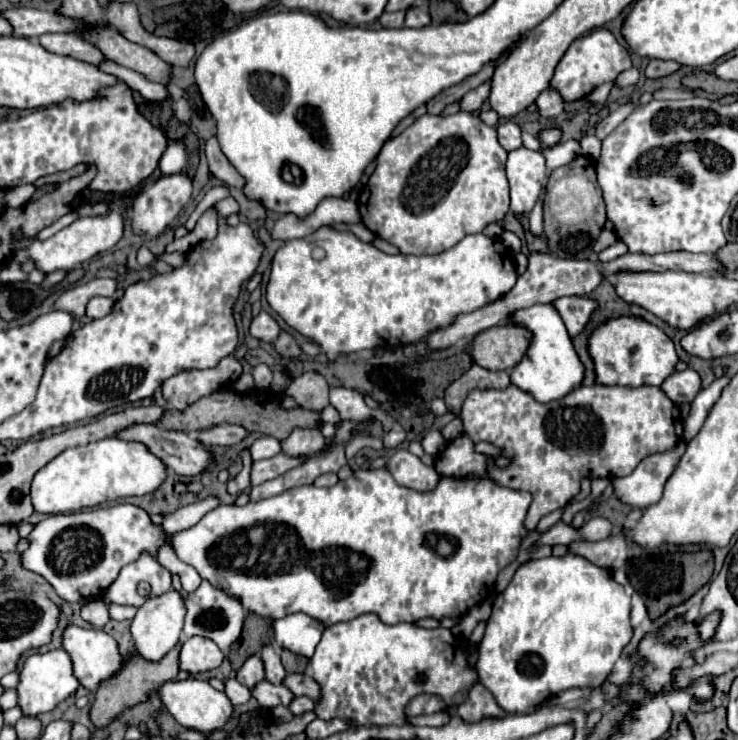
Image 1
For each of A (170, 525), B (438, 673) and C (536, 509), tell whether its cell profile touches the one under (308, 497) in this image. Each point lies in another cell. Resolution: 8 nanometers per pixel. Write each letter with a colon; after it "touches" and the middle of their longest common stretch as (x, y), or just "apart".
A: touches (196, 523)
B: touches (377, 615)
C: touches (516, 489)

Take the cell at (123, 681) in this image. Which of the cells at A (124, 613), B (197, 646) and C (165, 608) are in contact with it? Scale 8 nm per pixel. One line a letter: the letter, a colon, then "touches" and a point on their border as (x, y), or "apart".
A: apart
B: touches (179, 660)
C: touches (157, 660)

